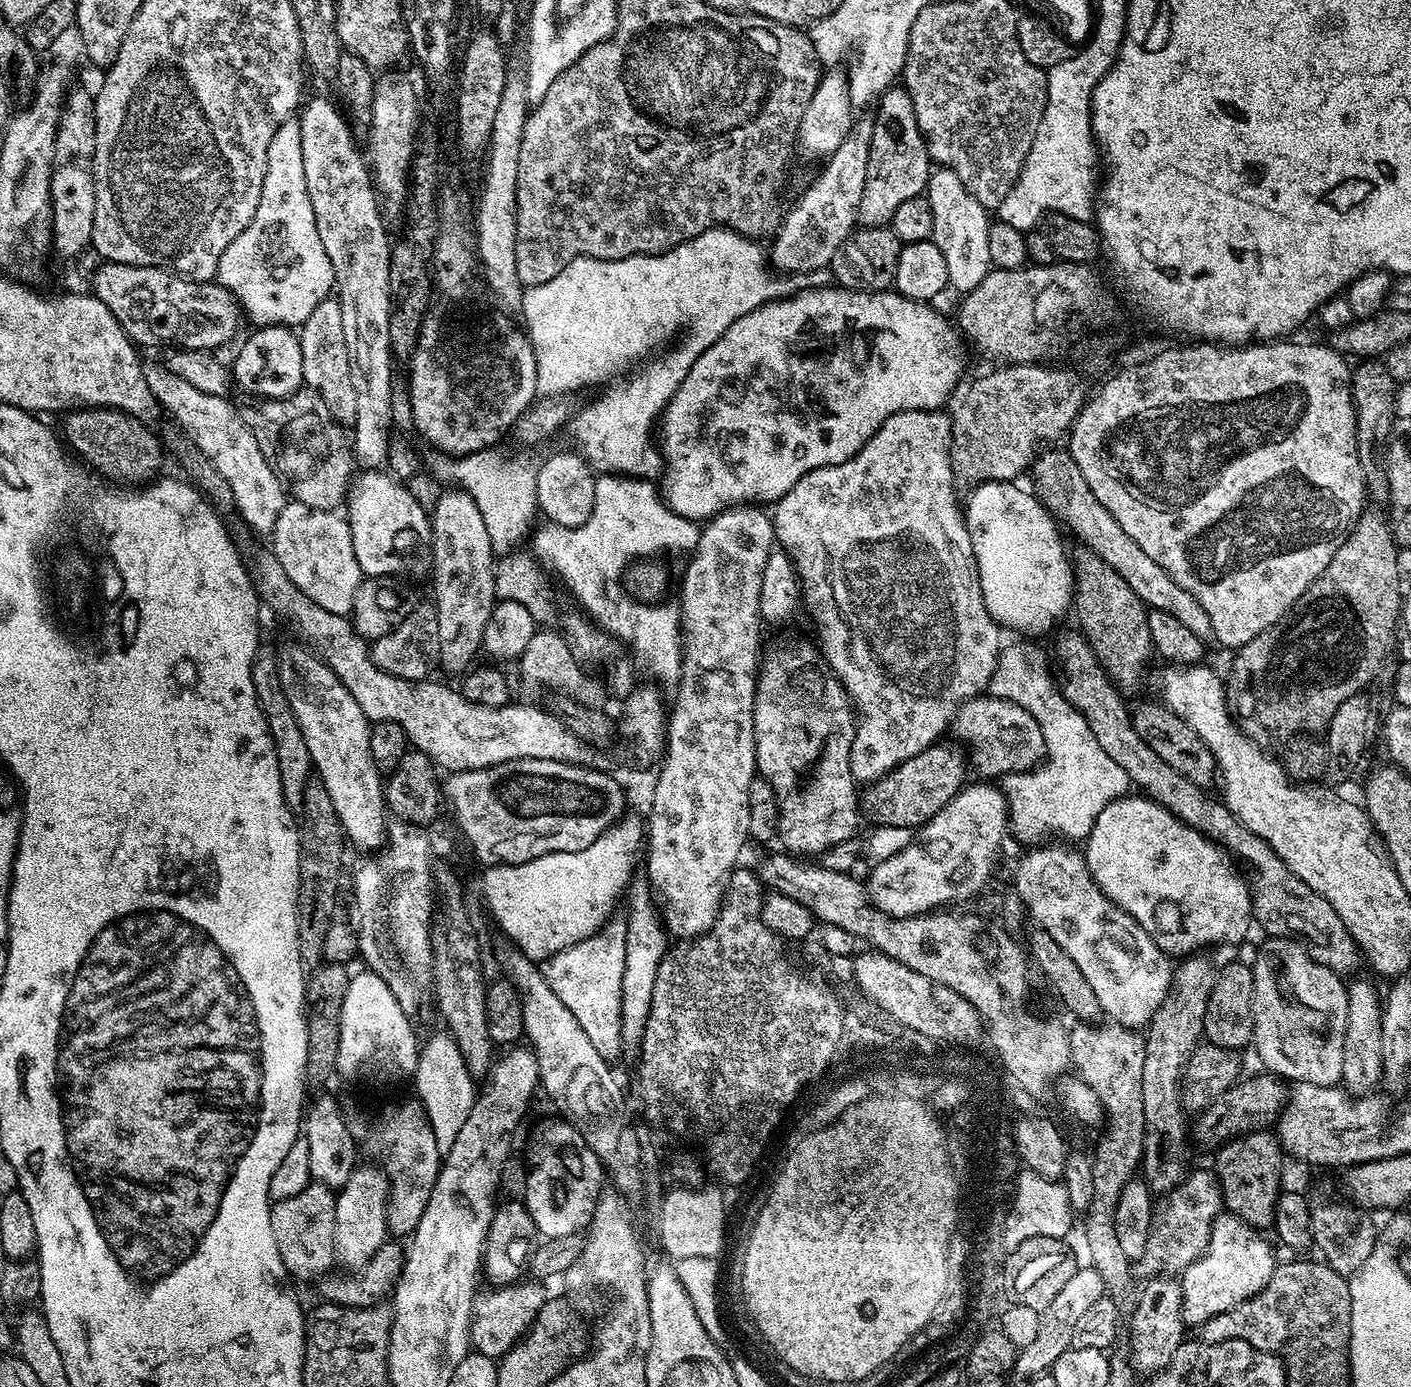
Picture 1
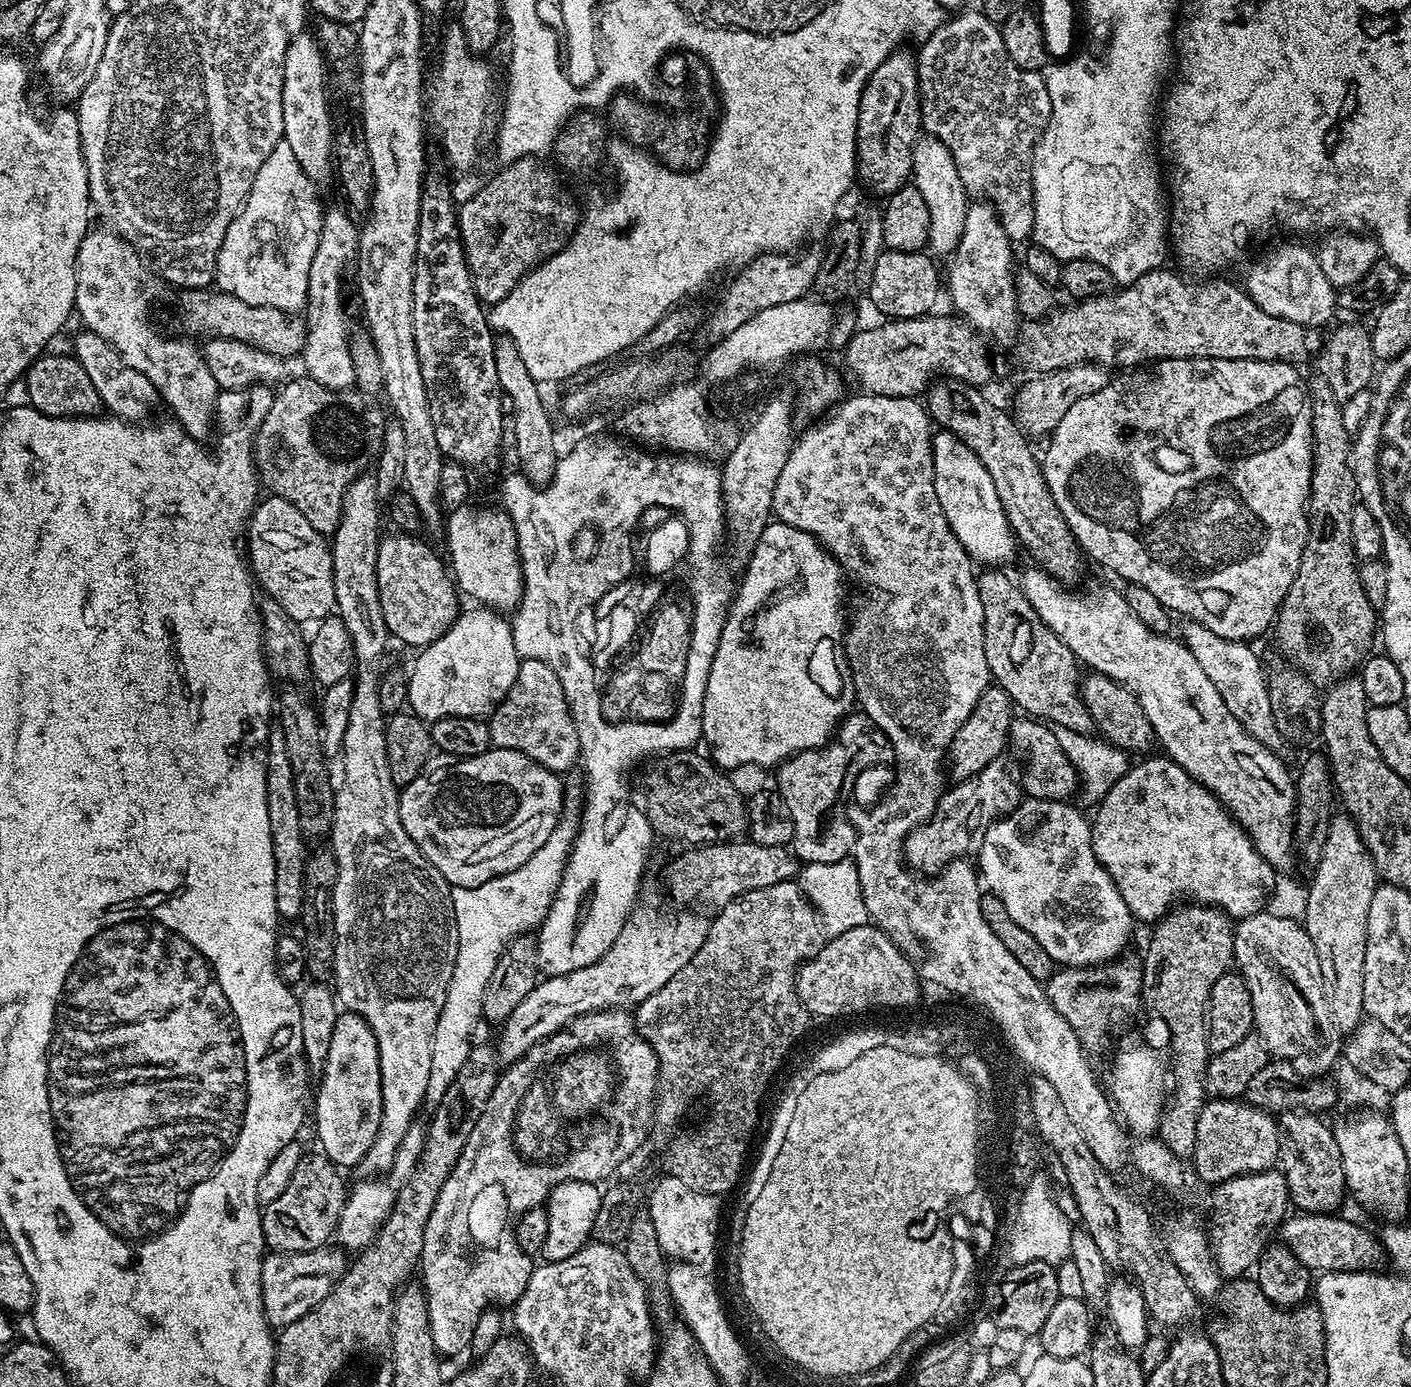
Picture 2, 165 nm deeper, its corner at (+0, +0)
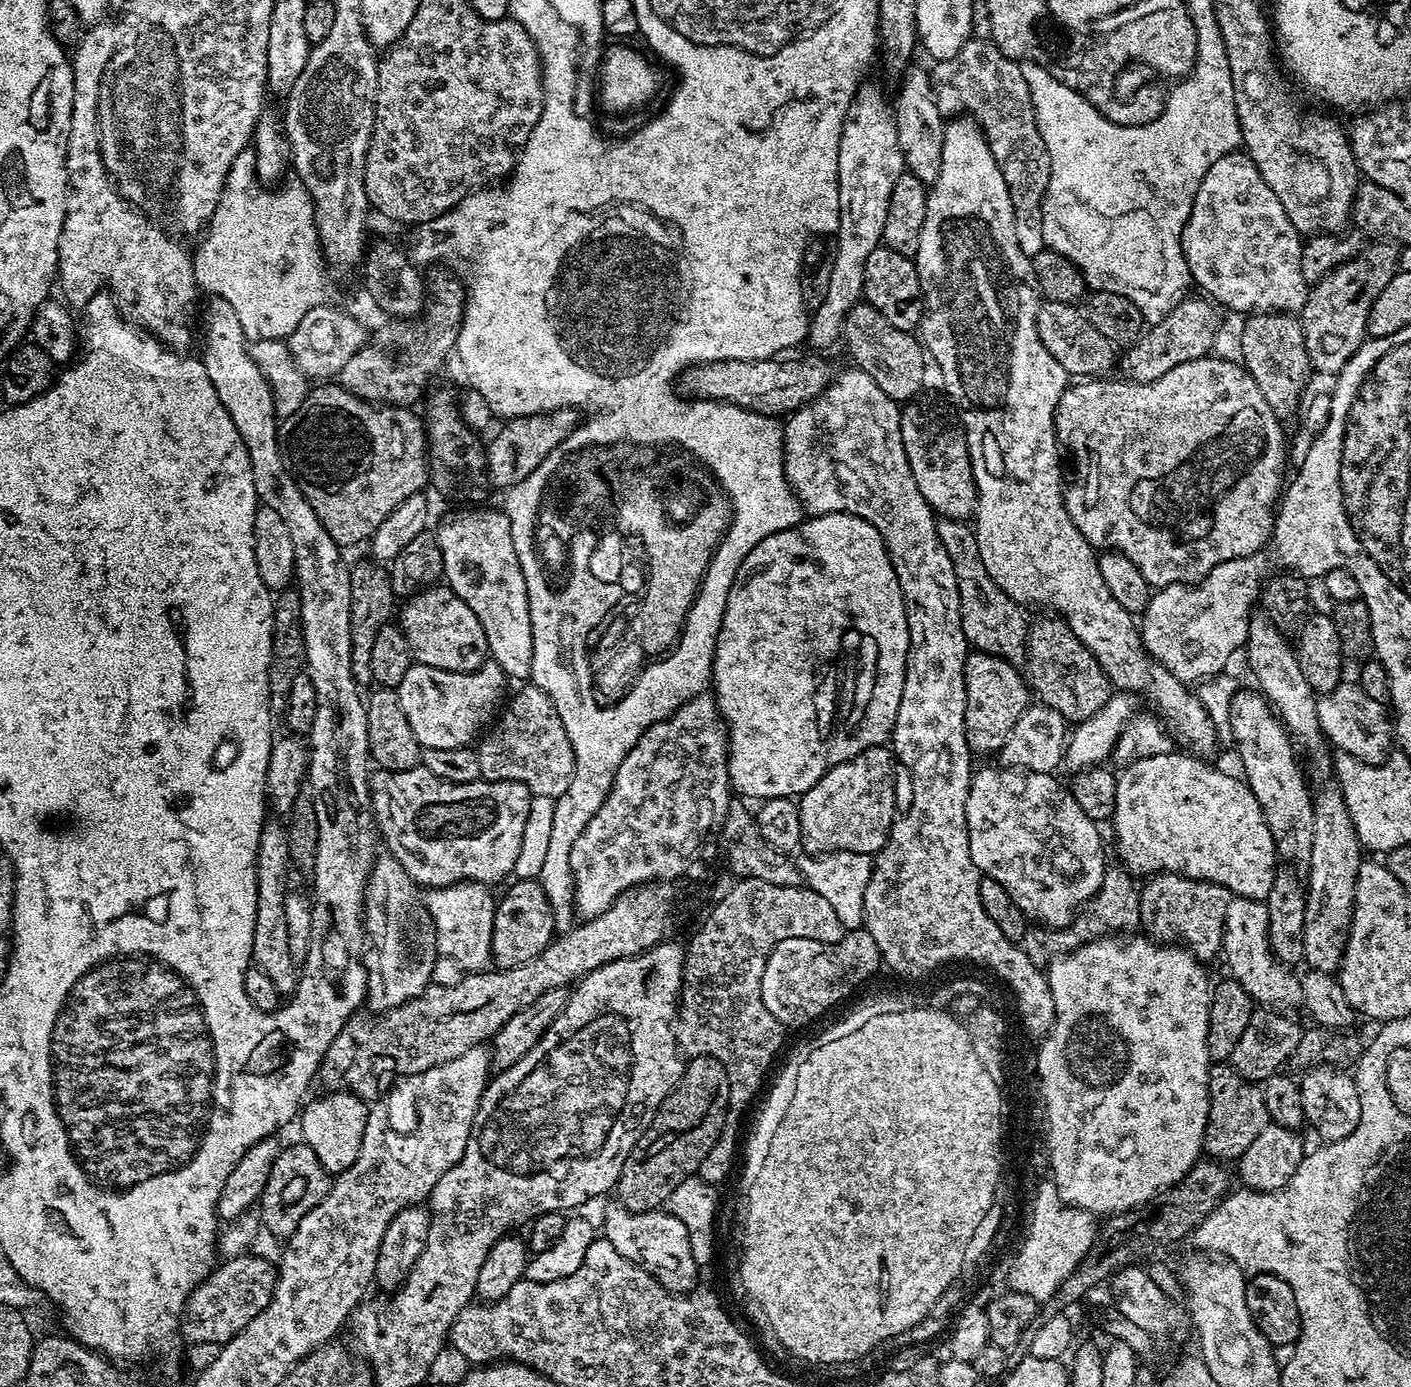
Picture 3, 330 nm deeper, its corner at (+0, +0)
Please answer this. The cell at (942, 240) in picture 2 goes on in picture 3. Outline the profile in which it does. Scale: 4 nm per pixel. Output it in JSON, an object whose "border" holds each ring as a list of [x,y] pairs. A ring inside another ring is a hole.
{"border":[[[909,67],[899,81],[900,93],[894,96],[894,115],[898,146],[907,171],[912,172],[925,186],[935,184],[942,166],[942,142],[944,141],[945,113],[941,112],[932,95],[932,77],[929,69]]]}

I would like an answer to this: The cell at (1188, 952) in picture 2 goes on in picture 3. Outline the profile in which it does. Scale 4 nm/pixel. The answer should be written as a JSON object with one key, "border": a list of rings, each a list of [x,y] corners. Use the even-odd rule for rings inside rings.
{"border":[[[1157,874],[1140,888],[1140,927],[1145,937],[1161,944],[1188,949],[1197,960],[1209,962],[1221,955],[1224,946],[1226,906],[1232,891],[1209,880]]]}

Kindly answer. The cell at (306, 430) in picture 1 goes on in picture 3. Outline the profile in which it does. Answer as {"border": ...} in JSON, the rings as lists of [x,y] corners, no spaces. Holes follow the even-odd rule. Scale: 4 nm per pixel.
{"border":[[[328,382],[325,388],[313,387],[308,396],[294,410],[294,414],[279,421],[276,433],[280,454],[284,457],[292,477],[302,490],[306,502],[314,506],[318,522],[326,526],[326,534],[341,546],[367,541],[386,522],[388,513],[400,503],[421,491],[429,483],[428,434],[426,424],[408,406],[377,406],[358,398],[353,392]]]}

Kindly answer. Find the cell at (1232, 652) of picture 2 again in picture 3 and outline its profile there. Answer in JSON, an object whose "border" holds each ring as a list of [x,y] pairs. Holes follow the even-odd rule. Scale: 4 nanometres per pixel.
{"border":[[[1237,691],[1232,697],[1228,715],[1228,728],[1244,759],[1242,776],[1254,798],[1258,798],[1258,806],[1262,806],[1262,814],[1266,818],[1266,826],[1270,826],[1277,857],[1284,859],[1285,856],[1288,862],[1306,862],[1314,846],[1314,800],[1310,792],[1308,796],[1304,778],[1292,757],[1293,743],[1278,723],[1268,701],[1263,695],[1252,692]]]}

